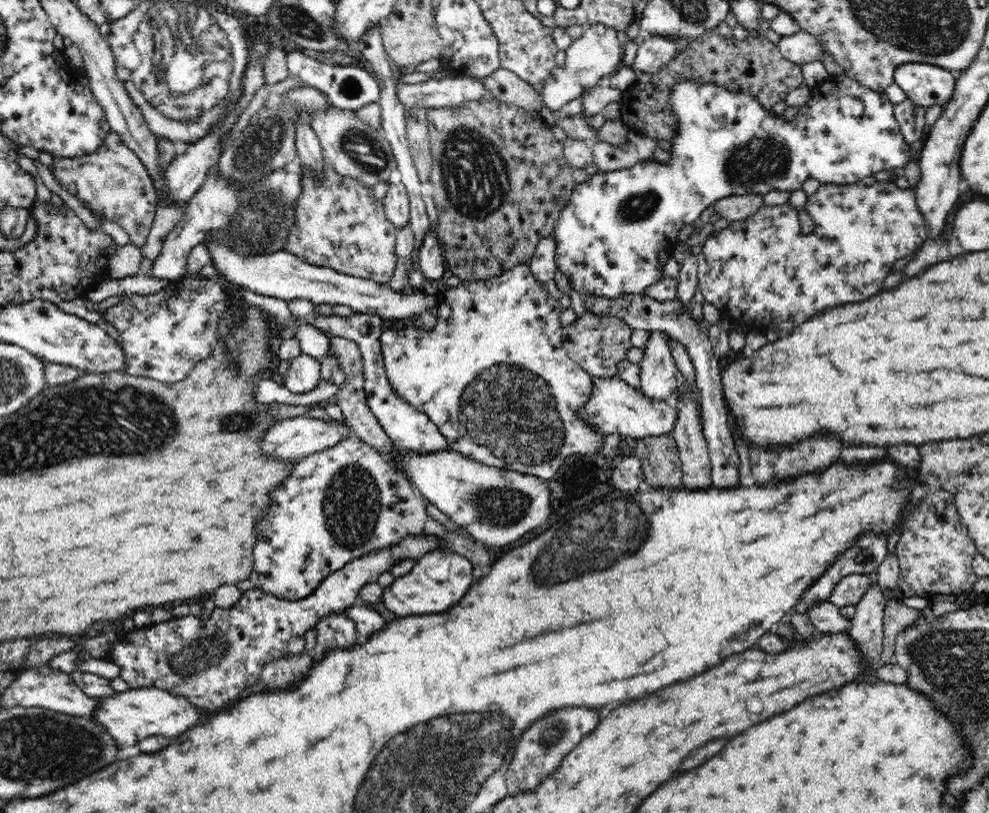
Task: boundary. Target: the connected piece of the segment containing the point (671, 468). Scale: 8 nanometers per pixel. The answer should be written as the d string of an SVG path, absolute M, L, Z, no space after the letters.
M671 434L635 439L633 452L640 459L643 480L655 488L680 488L683 470L677 442Z

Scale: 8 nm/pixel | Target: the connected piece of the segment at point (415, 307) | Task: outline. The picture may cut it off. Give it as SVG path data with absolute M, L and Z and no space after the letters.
M210 239L208 249L212 265L224 276L225 281L255 294L278 298L286 302L293 299L306 299L314 305L344 305L356 313L373 314L385 318L416 318L430 308L439 306L439 296L418 292L417 294L396 293L388 284L379 284L364 278L341 274L322 266L306 263L302 257L284 250L263 255L239 255L234 249Z

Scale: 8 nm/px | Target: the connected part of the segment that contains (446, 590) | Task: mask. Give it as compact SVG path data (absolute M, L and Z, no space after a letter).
M436 549L422 555L408 574L395 579L383 589L382 604L396 616L444 612L456 602L472 584L473 564L466 557L448 549Z

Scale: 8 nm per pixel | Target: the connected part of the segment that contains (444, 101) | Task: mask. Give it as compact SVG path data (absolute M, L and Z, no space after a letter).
M470 76L430 79L414 84L400 81L396 94L406 109L457 107L466 102L479 101L482 97L491 98L480 79Z

